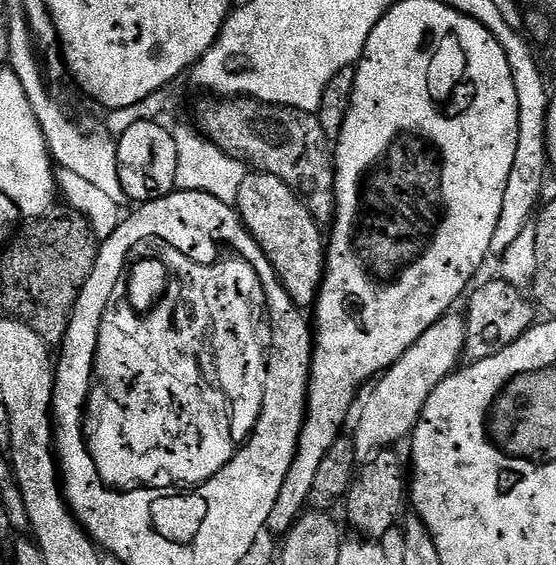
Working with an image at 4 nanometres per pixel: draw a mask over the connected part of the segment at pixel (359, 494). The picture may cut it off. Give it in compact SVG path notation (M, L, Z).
M394 451L375 453L357 470L350 492L344 498L345 505L351 527L363 538L380 539L395 529L408 509L408 473L402 470L402 461Z

